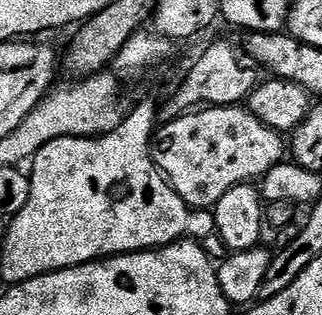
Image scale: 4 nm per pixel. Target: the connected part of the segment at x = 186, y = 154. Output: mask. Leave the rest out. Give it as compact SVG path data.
M242 105L208 106L164 121L152 137L151 158L160 174L177 192L177 196L181 196L181 200L185 200L194 209L210 211L217 200L229 192L229 188L254 183L268 174L278 162L284 161L285 138L276 130L261 124L261 120L257 120L257 116L253 116Z

